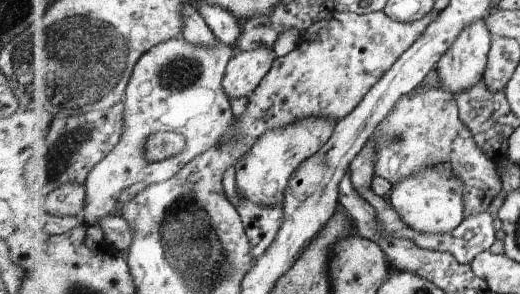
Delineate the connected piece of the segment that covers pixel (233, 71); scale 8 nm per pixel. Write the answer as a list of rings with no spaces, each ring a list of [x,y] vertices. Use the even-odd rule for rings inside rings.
[[[266,46],[253,51],[237,51],[223,81],[226,94],[232,98],[249,97],[270,74],[277,59],[275,50]]]

